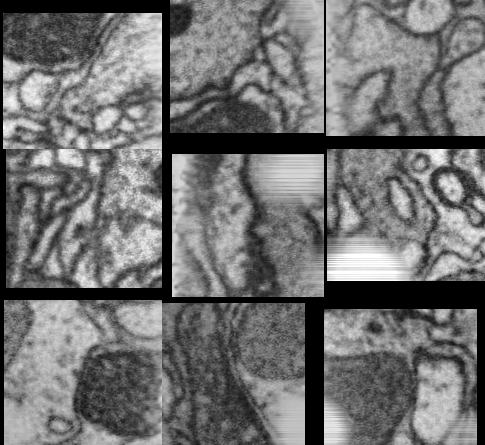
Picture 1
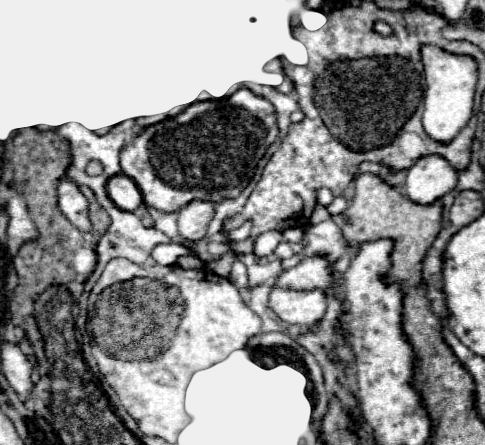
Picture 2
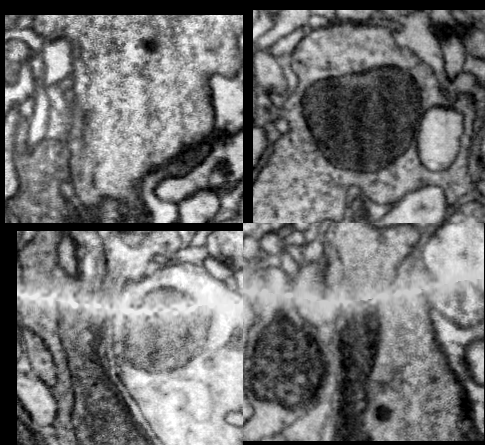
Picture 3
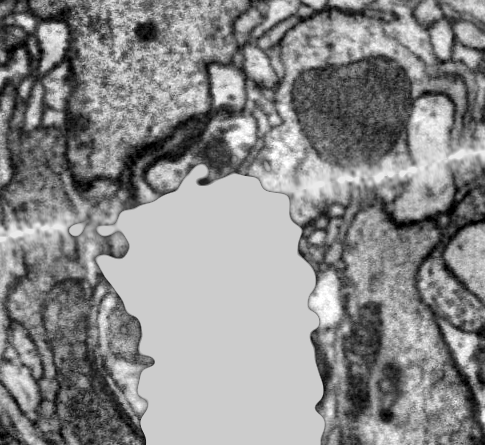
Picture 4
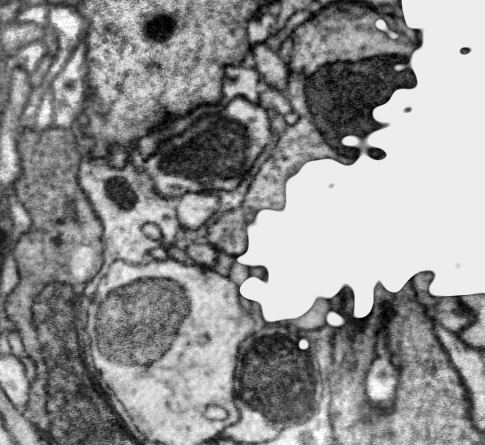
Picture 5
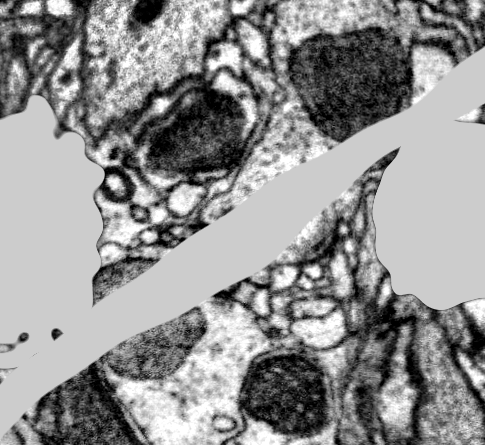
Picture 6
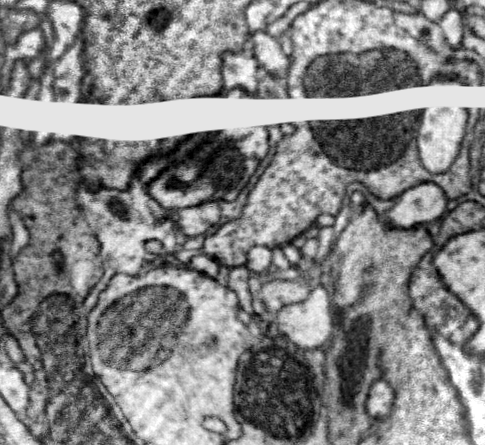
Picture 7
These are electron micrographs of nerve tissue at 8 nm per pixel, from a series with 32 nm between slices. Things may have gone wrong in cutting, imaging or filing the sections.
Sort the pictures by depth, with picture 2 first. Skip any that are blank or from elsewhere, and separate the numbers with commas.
2, 1, 6, 5, 7, 4, 3

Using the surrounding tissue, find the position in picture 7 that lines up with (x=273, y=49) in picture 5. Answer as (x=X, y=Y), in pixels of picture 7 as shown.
(x=273, y=37)

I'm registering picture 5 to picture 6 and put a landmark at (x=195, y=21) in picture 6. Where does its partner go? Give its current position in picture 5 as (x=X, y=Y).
(x=213, y=47)

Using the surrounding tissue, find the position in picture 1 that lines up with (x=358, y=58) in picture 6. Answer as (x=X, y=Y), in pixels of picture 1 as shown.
(x=365, y=381)

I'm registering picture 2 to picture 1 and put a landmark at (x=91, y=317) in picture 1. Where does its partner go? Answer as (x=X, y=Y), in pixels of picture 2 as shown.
(x=247, y=305)

